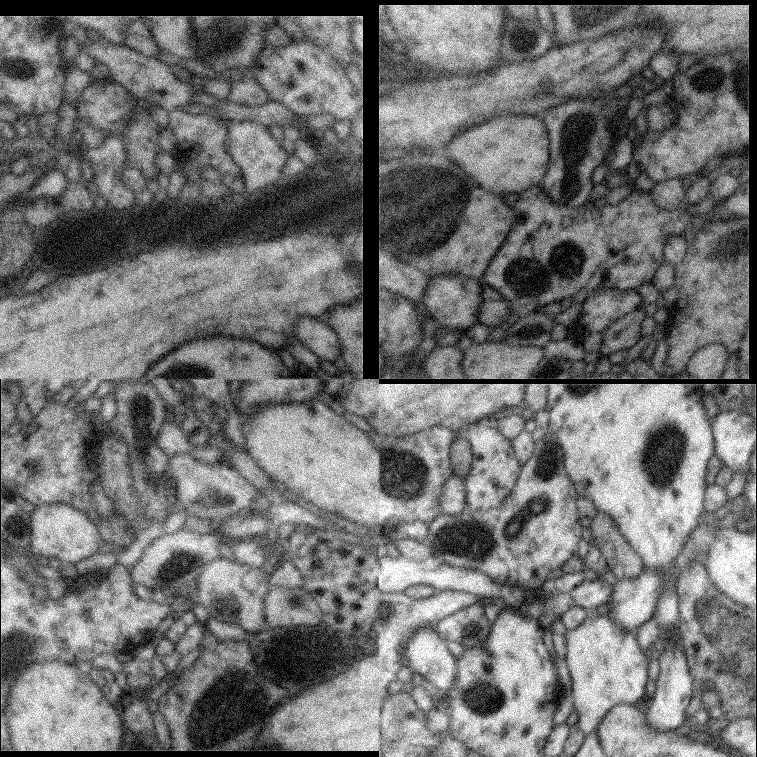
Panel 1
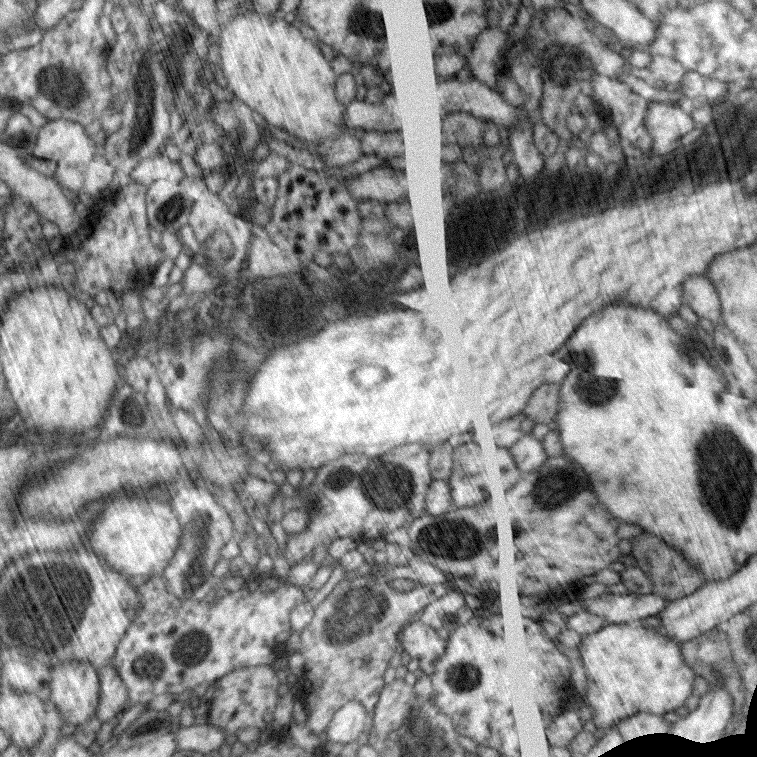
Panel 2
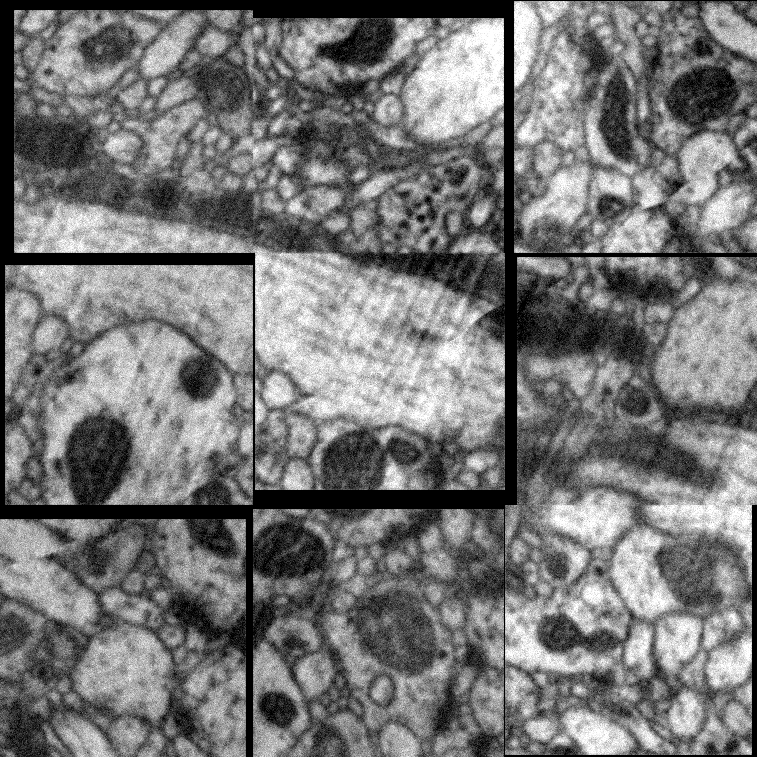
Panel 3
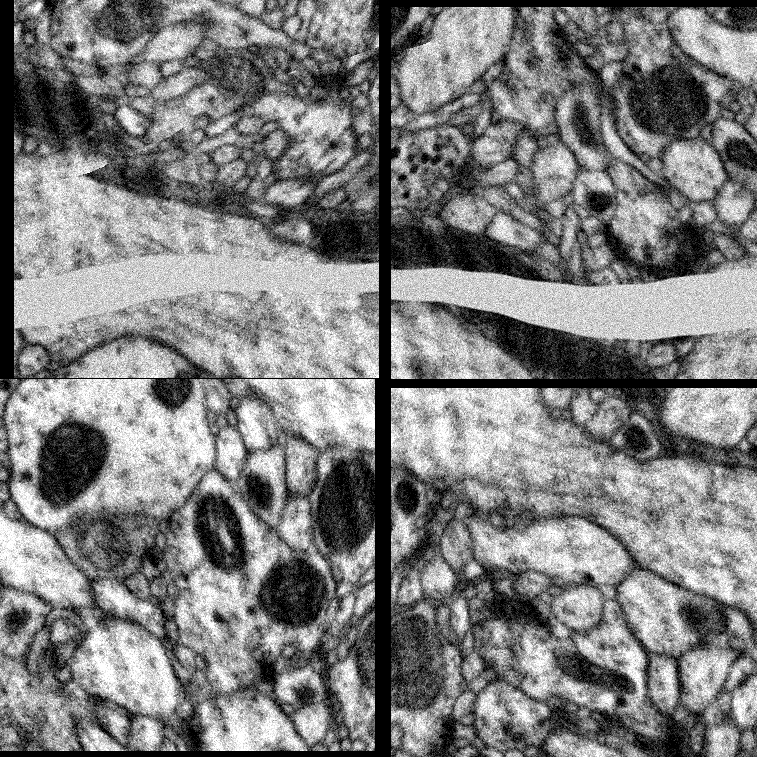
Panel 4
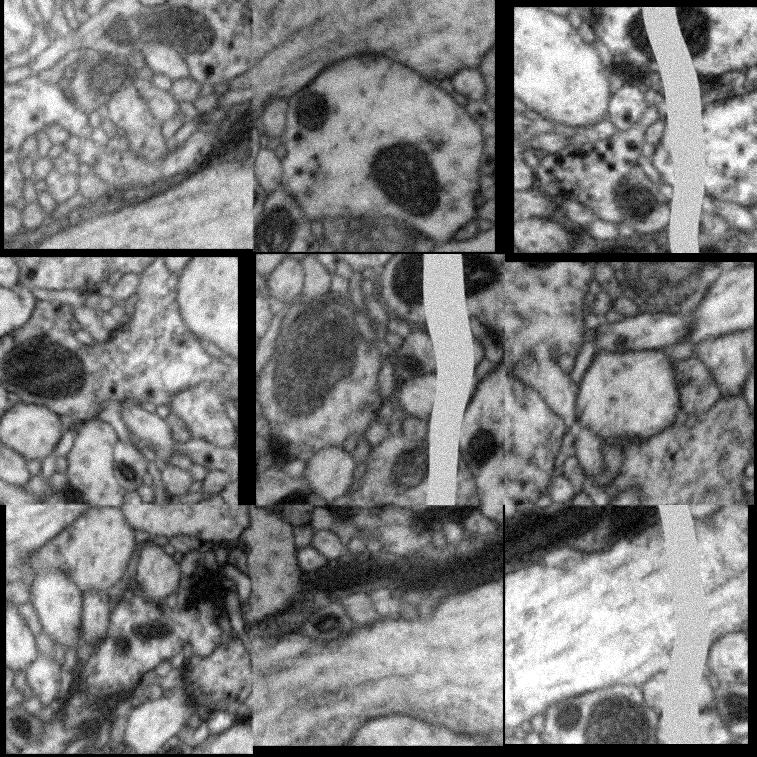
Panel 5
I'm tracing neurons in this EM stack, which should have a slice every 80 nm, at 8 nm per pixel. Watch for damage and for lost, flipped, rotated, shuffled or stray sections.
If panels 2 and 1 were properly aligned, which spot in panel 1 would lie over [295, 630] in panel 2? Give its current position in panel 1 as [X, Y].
[665, 254]

